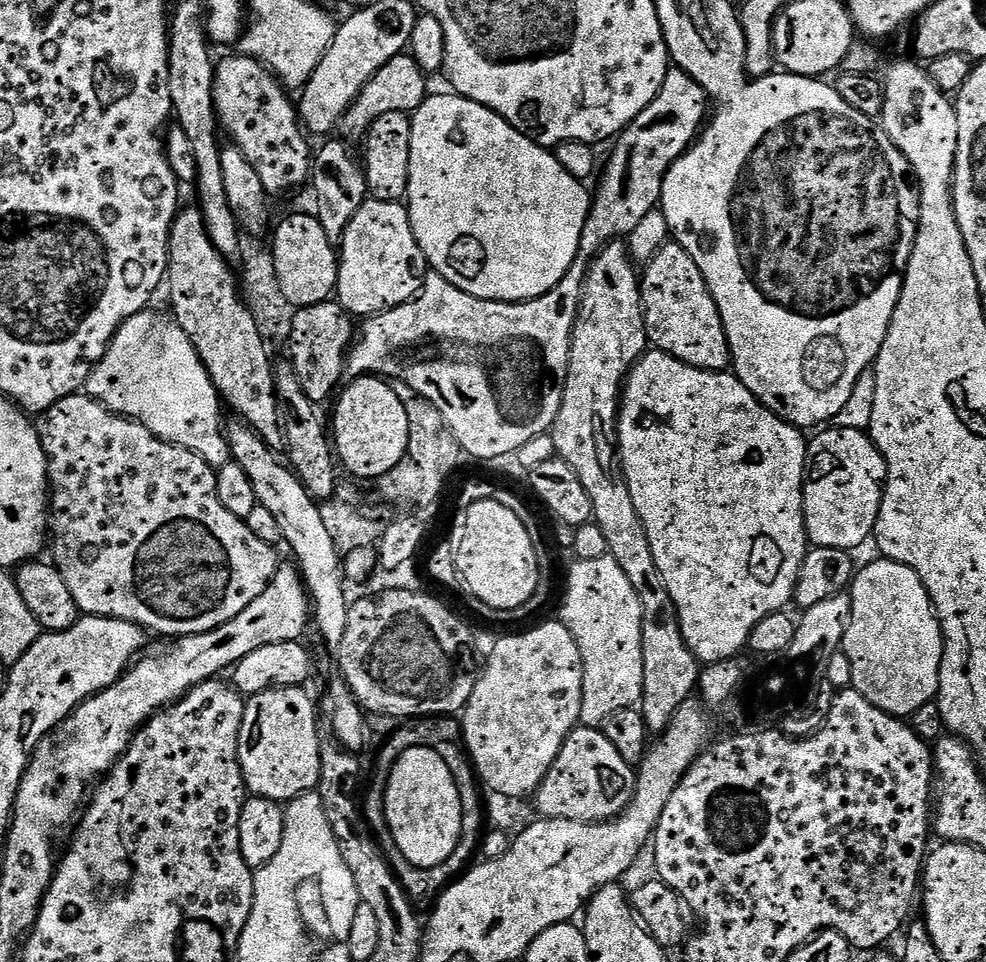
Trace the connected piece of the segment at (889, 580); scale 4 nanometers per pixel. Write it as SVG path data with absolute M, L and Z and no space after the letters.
M876 558L852 577L850 595L852 612L842 651L850 658L851 687L891 716L912 718L908 716L936 699L944 653L940 619L922 578L910 566Z

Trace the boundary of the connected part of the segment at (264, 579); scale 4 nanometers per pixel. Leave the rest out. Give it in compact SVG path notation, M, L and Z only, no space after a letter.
M87 394L67 396L58 402L54 402L54 406L44 409L43 412L35 417L34 423L36 425L36 432L40 435L40 441L44 447L44 453L48 459L48 478L50 481L50 552L52 548L52 556L50 556L50 560L51 563L56 565L57 570L62 574L66 586L70 586L70 594L74 594L74 602L80 607L83 615L105 616L111 620L125 620L131 624L137 624L140 628L147 630L149 633L157 632L160 636L172 636L168 638L193 636L194 634L209 632L218 626L222 626L226 622L230 622L234 618L238 618L238 614L242 614L242 610L246 610L246 606L250 606L250 602L254 602L254 598L258 598L258 594L262 594L262 590L266 590L266 586L270 586L270 582L274 578L274 574L278 567L278 559L276 560L277 549L271 544L262 542L262 538L257 538L254 535L254 530L250 530L250 526L245 521L240 520L234 514L230 514L230 510L226 510L226 506L222 506L222 502L218 498L216 472L203 460L203 458L201 458L201 456L198 455L197 452L191 452L188 448L180 448L177 444L171 444L162 438L158 438L146 426L142 426L136 420L130 420L128 417L120 415L119 412L112 412L106 407L106 405Z

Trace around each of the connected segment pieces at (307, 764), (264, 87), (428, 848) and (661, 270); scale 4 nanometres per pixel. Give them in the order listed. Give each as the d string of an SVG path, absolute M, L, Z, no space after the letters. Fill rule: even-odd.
M303 687L275 688L247 697L238 758L252 796L291 802L319 785L322 724L316 721L315 702L304 691Z
M243 54L235 55L215 65L219 123L232 131L235 147L240 148L250 166L260 172L269 193L276 194L283 188L296 188L299 184L307 185L312 175L314 152L308 149L309 137L293 97L291 100L287 96L285 85L259 60Z
M415 748L406 750L398 758L398 762L387 773L388 789L384 792L384 820L392 831L392 840L396 848L405 856L407 863L413 868L433 868L454 854L460 845L462 834L462 802L458 794L458 786L454 782L454 774L450 774L450 766L442 762L442 758L433 748Z
M669 242L654 259L647 261L640 276L640 301L644 307L644 329L653 349L670 354L695 368L711 372L729 371L732 347L726 338L722 314L698 270L698 262L680 244Z

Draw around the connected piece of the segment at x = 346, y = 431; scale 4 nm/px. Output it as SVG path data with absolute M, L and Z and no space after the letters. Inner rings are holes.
M370 375L353 379L351 383L339 393L340 401L336 404L334 452L343 471L345 468L350 475L357 476L352 478L375 482L407 455L410 426L404 404L387 379Z

